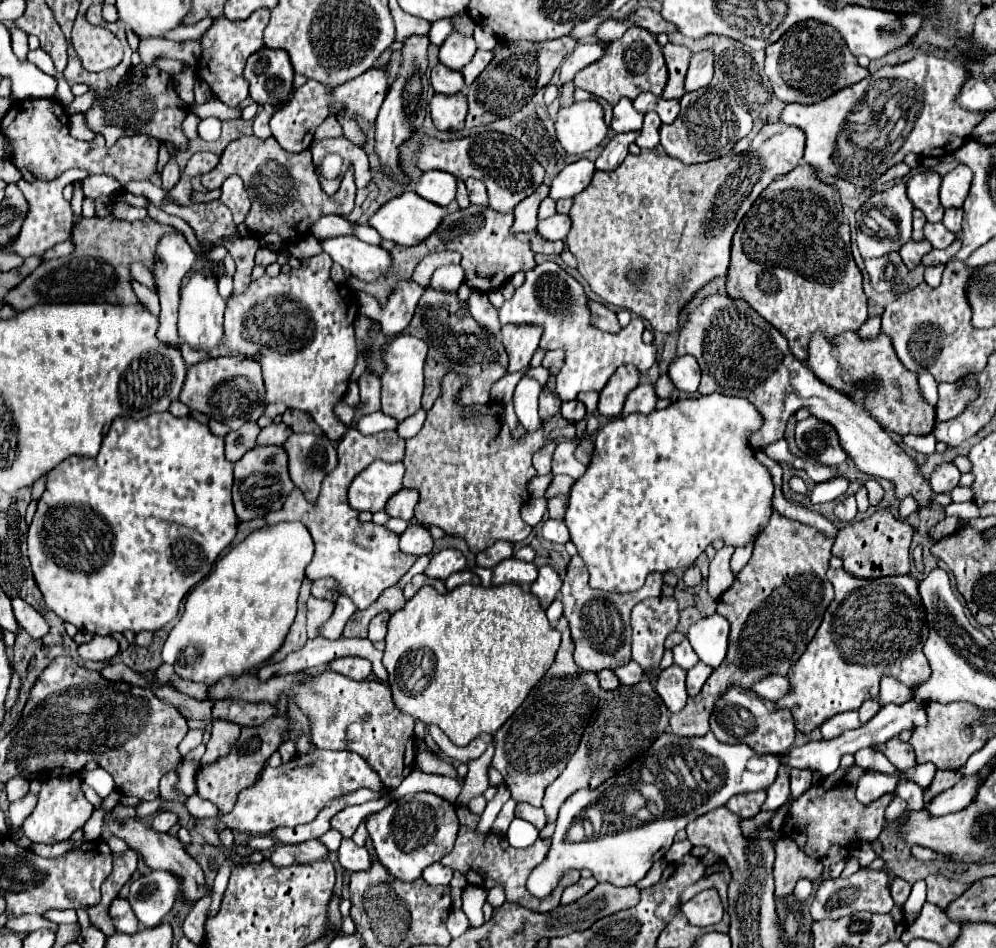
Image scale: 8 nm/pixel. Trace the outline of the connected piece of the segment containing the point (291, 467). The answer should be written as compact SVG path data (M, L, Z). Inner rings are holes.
M292 433L284 441L284 451L288 455L288 473L292 483L304 493L308 503L316 503L322 487L322 479L336 467L336 449L328 437L316 437L312 433Z

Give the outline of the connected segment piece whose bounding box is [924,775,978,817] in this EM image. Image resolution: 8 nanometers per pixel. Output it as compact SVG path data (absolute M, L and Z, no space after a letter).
M964 775L956 787L936 795L924 809L932 817L962 811L964 807L968 807L968 803L972 803L972 791L976 791L976 779L978 775Z

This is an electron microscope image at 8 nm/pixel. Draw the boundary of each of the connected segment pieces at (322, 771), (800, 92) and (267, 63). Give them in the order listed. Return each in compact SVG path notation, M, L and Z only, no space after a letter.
M312 747L308 755L294 757L290 763L276 769L266 765L260 779L252 787L240 791L236 807L230 813L218 817L216 831L230 827L246 833L268 835L276 827L296 827L300 823L310 823L334 797L356 791L360 787L368 787L374 791L382 789L378 775L368 767L368 763L364 763L360 755Z
M800 21L788 29L776 43L766 47L766 75L778 99L786 103L818 103L836 91L864 79L868 71L850 55L840 33L820 21Z
M262 47L252 55L244 69L244 79L250 85L250 97L258 103L280 103L292 89L294 71L288 65L288 53Z

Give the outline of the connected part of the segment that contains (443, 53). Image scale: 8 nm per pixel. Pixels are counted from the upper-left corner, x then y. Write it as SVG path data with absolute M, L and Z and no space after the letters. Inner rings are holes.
M450 33L440 47L440 61L446 67L458 71L466 63L470 63L474 53L476 53L476 43L472 37L466 37L462 33Z

